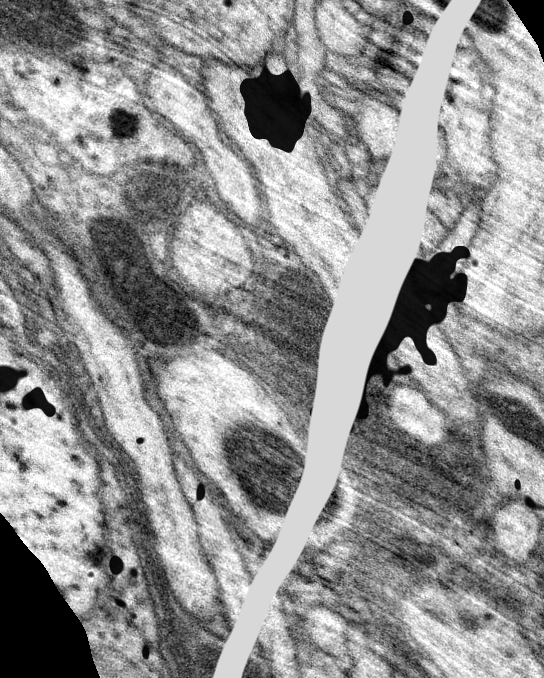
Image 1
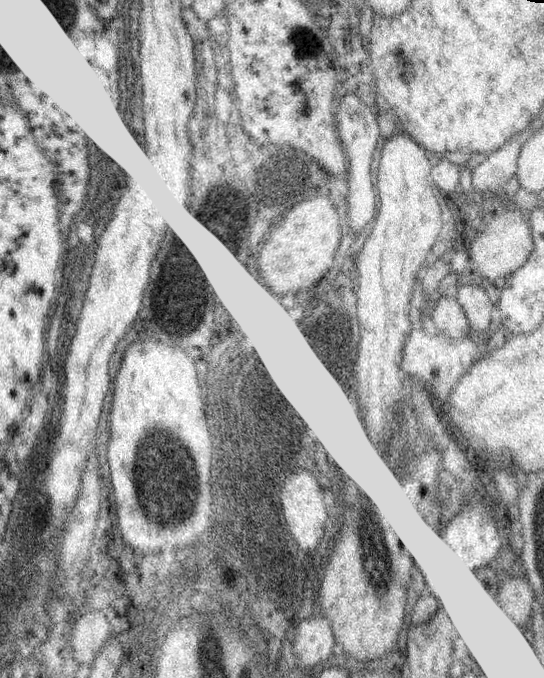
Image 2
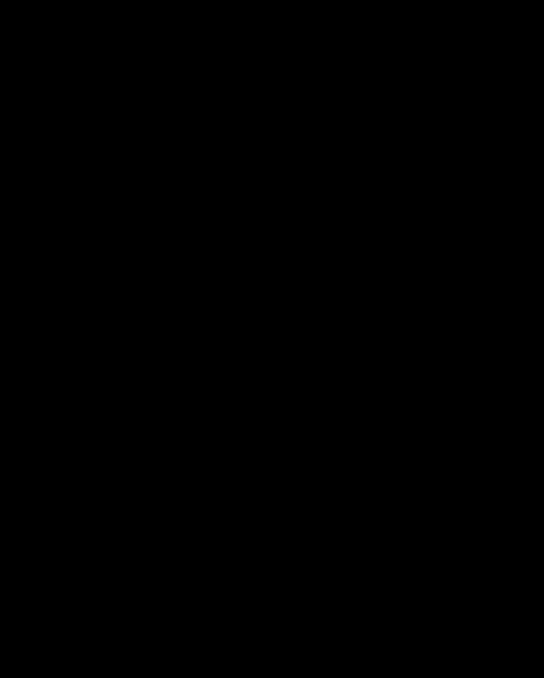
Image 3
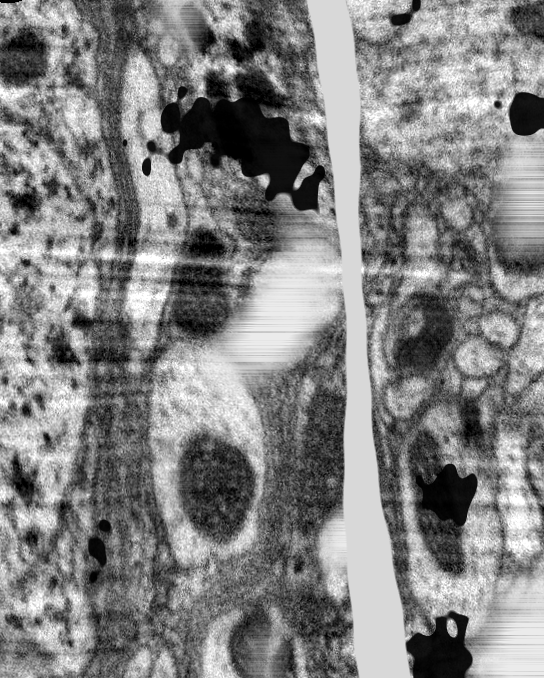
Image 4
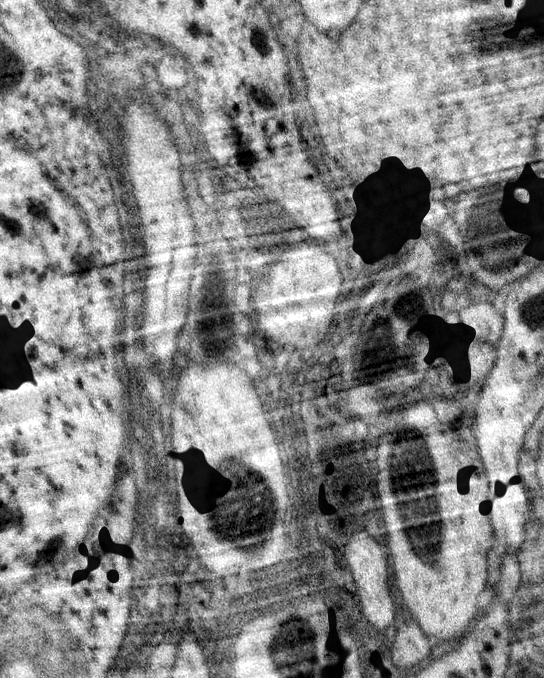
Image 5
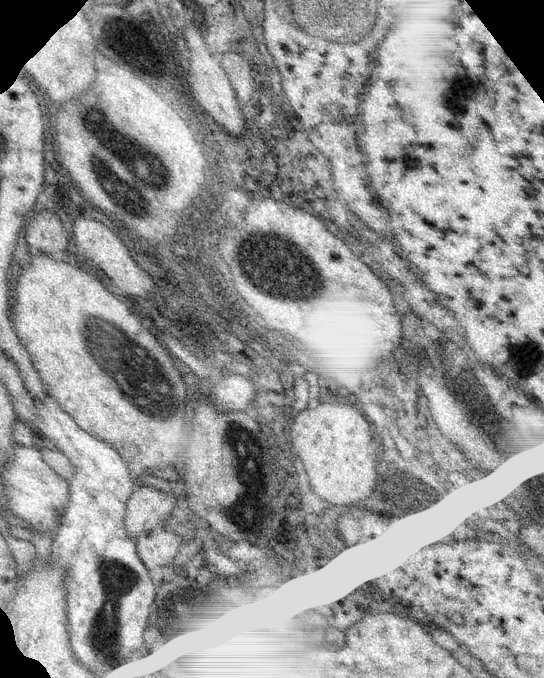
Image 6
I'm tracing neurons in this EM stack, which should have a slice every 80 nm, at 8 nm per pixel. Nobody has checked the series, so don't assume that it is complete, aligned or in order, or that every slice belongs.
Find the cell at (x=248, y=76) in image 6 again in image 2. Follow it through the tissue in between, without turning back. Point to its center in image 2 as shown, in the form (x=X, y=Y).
(x=91, y=631)

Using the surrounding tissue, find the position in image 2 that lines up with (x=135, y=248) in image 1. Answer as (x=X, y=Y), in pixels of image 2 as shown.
(x=237, y=226)

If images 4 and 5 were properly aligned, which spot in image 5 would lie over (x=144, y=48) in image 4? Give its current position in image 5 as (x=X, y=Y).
(x=141, y=69)

